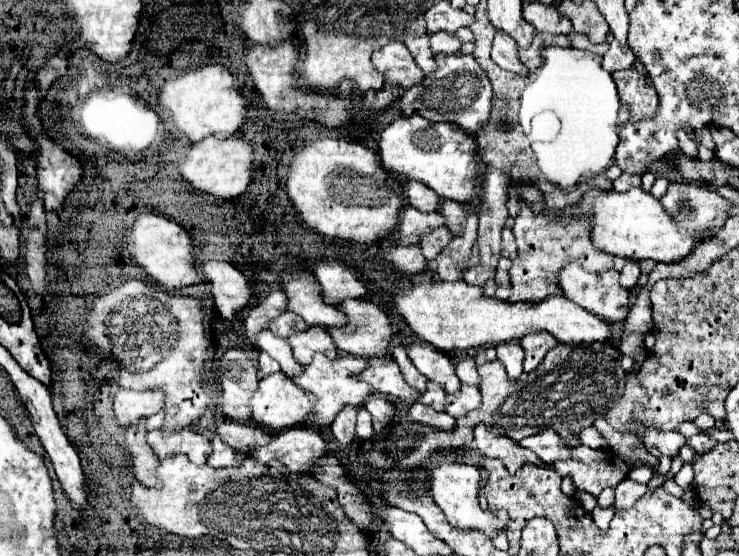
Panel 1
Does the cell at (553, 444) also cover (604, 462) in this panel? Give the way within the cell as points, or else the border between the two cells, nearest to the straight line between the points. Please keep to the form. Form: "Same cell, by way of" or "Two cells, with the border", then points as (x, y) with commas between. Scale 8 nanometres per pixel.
Two cells, with the border (550, 466), (553, 462), (555, 462), (555, 460), (568, 460), (570, 458), (569, 448), (579, 447), (581, 445)

